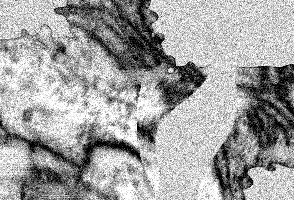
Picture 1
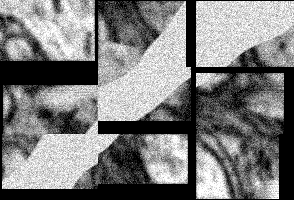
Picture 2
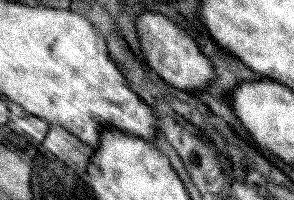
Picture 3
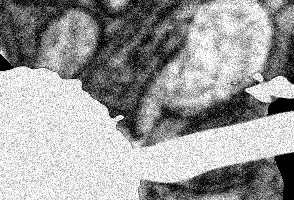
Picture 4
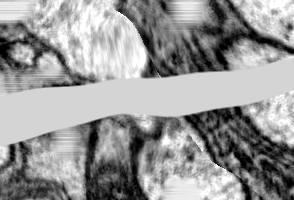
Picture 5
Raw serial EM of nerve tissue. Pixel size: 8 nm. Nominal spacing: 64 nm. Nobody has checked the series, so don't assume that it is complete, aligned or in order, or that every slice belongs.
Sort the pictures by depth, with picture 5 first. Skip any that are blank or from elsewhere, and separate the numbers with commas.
5, 4, 2, 3, 1

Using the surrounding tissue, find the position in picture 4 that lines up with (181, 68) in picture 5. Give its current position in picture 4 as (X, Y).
(127, 74)

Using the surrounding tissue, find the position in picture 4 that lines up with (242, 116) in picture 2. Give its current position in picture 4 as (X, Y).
(124, 29)

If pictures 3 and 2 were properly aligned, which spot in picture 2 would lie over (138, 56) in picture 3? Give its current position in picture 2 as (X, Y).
(137, 7)

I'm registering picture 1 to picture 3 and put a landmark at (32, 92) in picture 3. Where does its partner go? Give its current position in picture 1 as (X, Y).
(13, 104)

